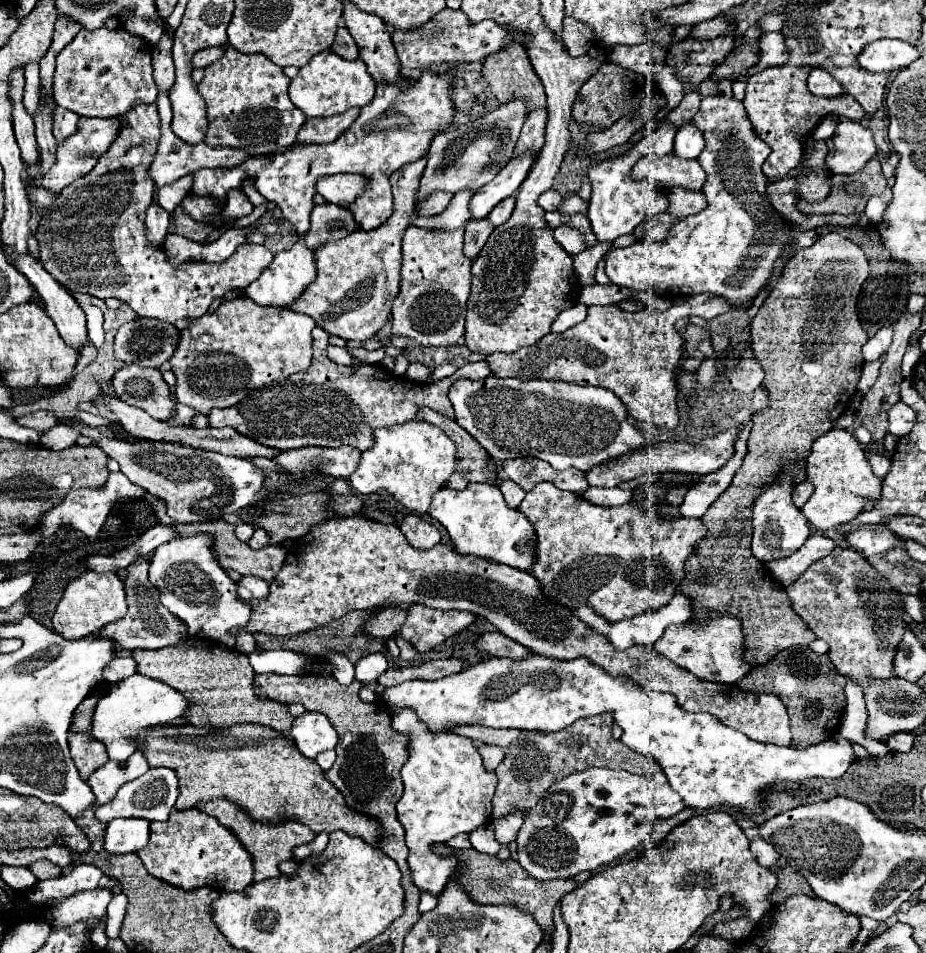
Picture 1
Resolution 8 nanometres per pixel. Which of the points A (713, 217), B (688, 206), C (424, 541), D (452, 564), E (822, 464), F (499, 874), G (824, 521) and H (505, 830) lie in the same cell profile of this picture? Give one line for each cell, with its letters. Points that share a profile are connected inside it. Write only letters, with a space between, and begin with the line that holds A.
A
B
C
D
E G
F
H

